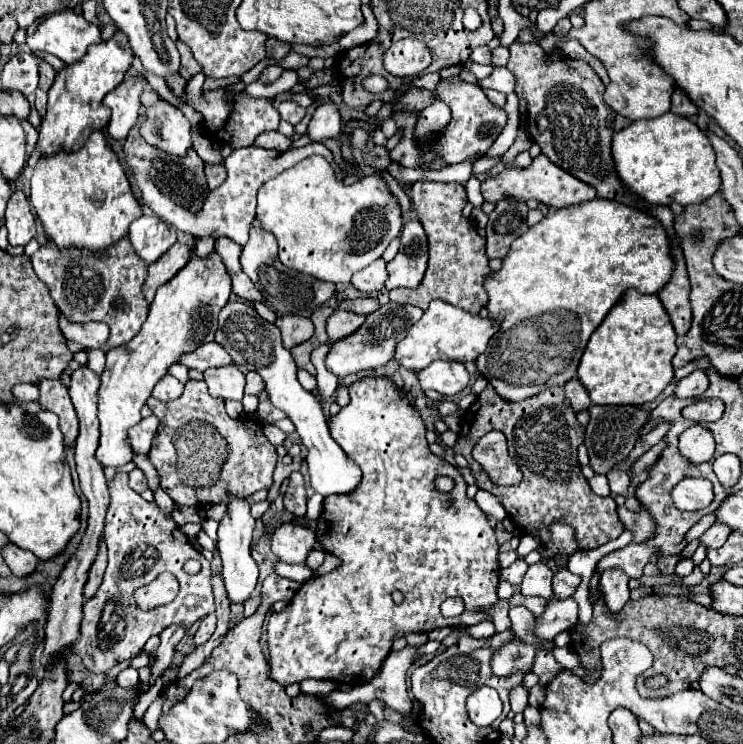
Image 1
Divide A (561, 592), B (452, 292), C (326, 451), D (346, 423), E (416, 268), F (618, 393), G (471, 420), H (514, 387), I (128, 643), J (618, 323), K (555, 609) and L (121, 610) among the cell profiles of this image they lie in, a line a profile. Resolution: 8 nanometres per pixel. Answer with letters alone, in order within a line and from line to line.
A
B
C
D
E
F J
G
H
I L
K

